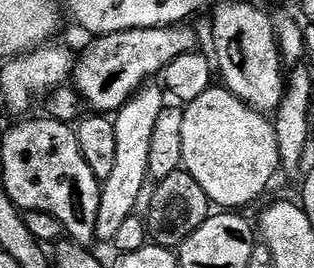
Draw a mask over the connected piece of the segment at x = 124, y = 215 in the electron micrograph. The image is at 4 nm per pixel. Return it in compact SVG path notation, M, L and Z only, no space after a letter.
M149 83L138 90L115 114L114 124L118 147L114 154L114 171L110 171L110 179L103 181L100 186L96 224L97 242L115 242L118 230L125 225L126 219L134 216L138 203L138 191L142 191L150 181L148 176L150 139L154 136L154 123L158 123L158 115L162 115L164 108L166 108L165 90L159 84Z

